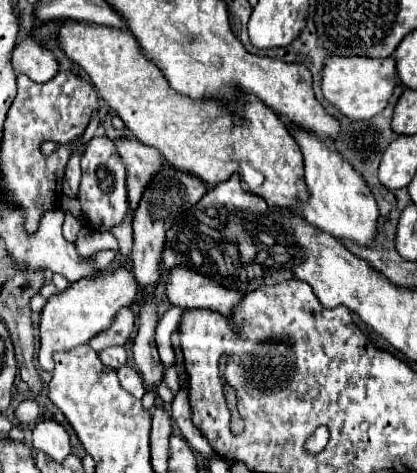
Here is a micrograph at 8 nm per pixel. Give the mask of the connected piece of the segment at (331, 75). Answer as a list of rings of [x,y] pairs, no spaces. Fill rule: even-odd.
[[[330,56],[322,70],[322,92],[324,98],[336,106],[350,120],[366,120],[380,114],[396,86],[396,62],[394,58],[362,58],[362,56]]]

